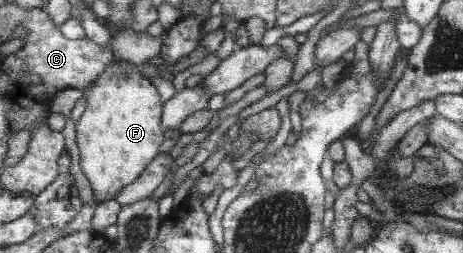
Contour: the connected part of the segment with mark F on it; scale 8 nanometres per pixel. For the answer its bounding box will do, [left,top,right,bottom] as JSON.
[76,59,162,202]

